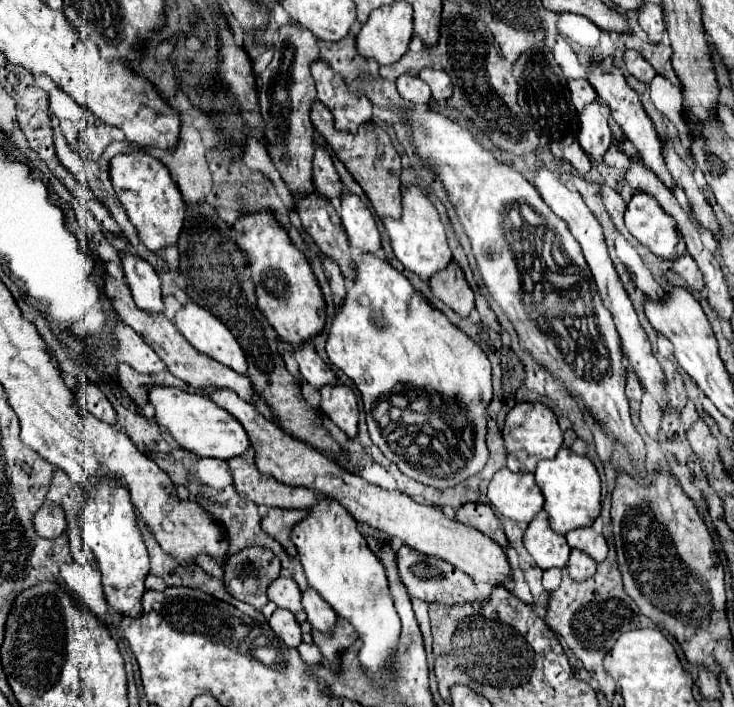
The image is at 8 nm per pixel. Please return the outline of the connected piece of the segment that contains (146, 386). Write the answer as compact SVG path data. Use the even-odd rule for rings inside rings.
M125 363L119 365L119 379L121 379L121 387L129 393L129 397L139 407L149 403L149 389L155 385L187 389L187 385L181 379L175 379L169 371L165 371L161 375L141 375L141 373L135 373L131 367L127 367Z

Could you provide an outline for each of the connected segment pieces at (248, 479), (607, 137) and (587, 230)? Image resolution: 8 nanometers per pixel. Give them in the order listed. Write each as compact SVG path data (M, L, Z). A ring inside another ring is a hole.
M255 451L233 457L227 461L233 471L235 489L257 505L281 507L281 509L311 509L317 503L317 495L305 487L289 487L275 481L271 475L261 475L255 465Z
M591 103L581 111L581 131L579 131L579 145L583 151L593 159L595 165L603 161L603 155L613 143L611 127L607 117L601 113L599 103Z
M539 167L531 173L531 181L535 185L535 189L539 191L539 195L543 197L543 201L551 207L551 211L561 217L567 225L569 225L569 231L573 233L573 237L579 241L581 249L583 249L583 255L587 259L587 265L593 273L593 279L595 279L595 285L599 289L599 295L603 299L603 305L611 311L613 315L613 321L615 321L615 327L617 327L617 333L621 337L621 347L623 347L623 355L627 357L629 363L633 363L635 367L635 373L641 381L641 385L657 399L657 403L663 407L667 403L667 393L665 393L665 383L663 383L663 371L661 371L661 365L657 363L657 359L653 357L651 353L651 345L647 341L647 335L645 331L641 329L639 321L637 321L637 313L619 281L619 275L611 263L611 257L609 257L609 251L607 251L607 245L605 245L605 239L603 239L603 231L601 231L601 225L599 221L593 217L593 213L587 209L583 197L577 193L577 191L571 191L561 179L557 173L545 169L545 167Z

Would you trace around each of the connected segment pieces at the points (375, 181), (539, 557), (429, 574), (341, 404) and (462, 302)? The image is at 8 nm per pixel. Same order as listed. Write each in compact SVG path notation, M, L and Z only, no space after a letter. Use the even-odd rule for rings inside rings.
M315 101L313 107L311 107L311 123L327 139L327 143L333 147L333 151L337 153L341 163L355 177L355 181L363 187L363 191L367 193L367 197L369 197L371 205L375 207L377 215L399 219L399 215L401 215L401 181L399 181L401 157L393 149L389 135L373 123L361 125L355 135L345 133L345 131L337 131L333 127L331 111L321 101Z
M539 511L537 517L529 523L523 543L525 543L525 549L529 551L529 555L533 557L533 561L537 563L537 567L541 567L543 571L547 571L551 567L561 569L569 561L571 547L567 545L563 535L555 533L549 527L545 511Z
M401 547L397 551L397 571L399 571L399 579L405 585L409 597L417 597L423 599L427 603L435 603L435 601L443 601L445 605L461 605L467 601L485 601L487 599L487 591L481 591L473 579L469 579L463 571L451 567L449 563L437 559L437 557L429 557L423 553L413 551L411 547Z
M325 385L319 389L321 405L319 409L341 429L349 439L357 435L359 405L351 387L347 385Z
M455 261L449 263L447 269L433 275L429 279L429 287L431 287L431 293L437 299L441 299L447 307L451 307L459 317L469 317L469 313L475 307L473 291L467 285L463 271Z

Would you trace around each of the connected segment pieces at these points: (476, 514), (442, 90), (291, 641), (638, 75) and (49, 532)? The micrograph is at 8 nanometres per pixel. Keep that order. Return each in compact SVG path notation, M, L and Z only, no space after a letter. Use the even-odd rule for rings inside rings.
M467 503L457 511L457 519L465 525L475 527L477 531L481 531L483 535L491 537L495 543L499 543L499 547L505 549L507 553L507 539L505 533L501 529L499 519L495 517L493 509L489 505L479 505L479 503Z
M425 67L419 71L419 77L431 87L433 99L443 103L445 99L451 97L453 93L453 83L449 79L449 75L443 69L433 69L433 67Z
M275 609L275 613L269 619L269 627L275 631L275 635L287 645L287 647L299 647L301 645L301 629L295 621L295 615L287 609Z
M625 49L625 57L623 57L623 61L625 61L625 67L627 67L627 71L635 77L635 79L639 79L641 83L651 83L651 79L657 75L655 73L655 69L637 53L637 51L631 51L631 49Z
M45 503L35 515L33 523L35 523L35 531L45 539L57 539L67 529L65 513L55 503Z

